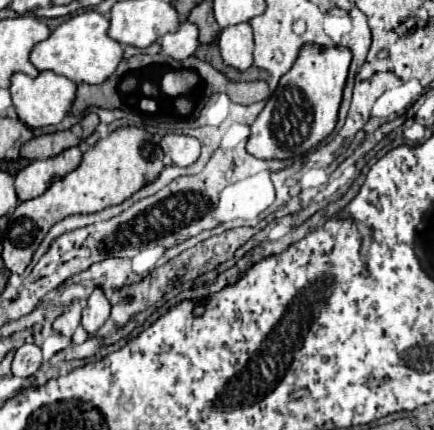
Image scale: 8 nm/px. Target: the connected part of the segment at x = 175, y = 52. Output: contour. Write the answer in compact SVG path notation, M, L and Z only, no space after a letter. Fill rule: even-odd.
M185 21L185 23L181 23L181 27L175 33L163 35L163 39L159 39L159 43L161 43L165 55L173 57L175 61L183 61L183 59L191 57L199 47L197 25Z

